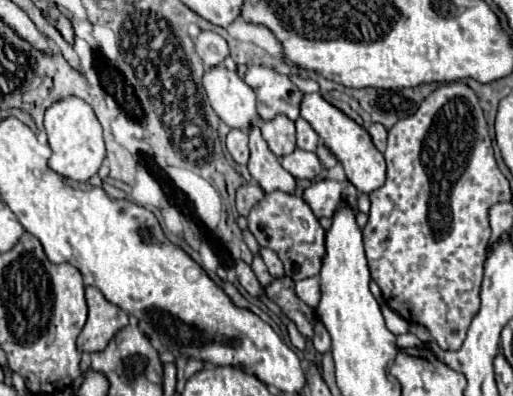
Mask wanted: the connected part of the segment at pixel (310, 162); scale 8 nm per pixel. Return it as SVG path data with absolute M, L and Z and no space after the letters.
M299 148L293 154L281 158L281 166L289 170L295 178L301 178L301 180L313 180L323 168L315 152L305 152Z

